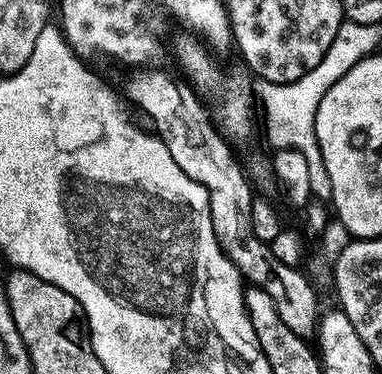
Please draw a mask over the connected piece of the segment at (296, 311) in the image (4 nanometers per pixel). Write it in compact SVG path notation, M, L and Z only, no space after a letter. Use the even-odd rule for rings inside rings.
M148 68L133 69L136 71L129 76L128 98L156 125L154 133L157 138L164 141L166 148L170 148L170 156L174 160L174 164L178 164L178 168L182 168L182 172L186 172L186 176L190 176L190 180L202 184L202 188L208 193L210 220L214 224L214 236L217 244L224 251L224 255L234 264L234 268L238 268L241 279L245 283L257 286L259 290L266 292L266 296L270 296L270 300L274 300L274 308L278 308L278 316L282 316L282 320L289 326L290 332L294 332L294 336L305 340L315 339L322 317L320 302L316 299L316 290L308 283L307 276L302 272L303 269L290 264L282 264L282 260L278 260L278 256L274 256L271 245L258 240L258 236L254 236L250 220L254 191L252 191L251 184L248 183L247 176L244 175L243 168L236 163L236 158L232 155L233 147L228 139L217 130L207 105L201 101L187 81L181 80L179 77L176 79L174 75L167 74L164 70L144 69Z

